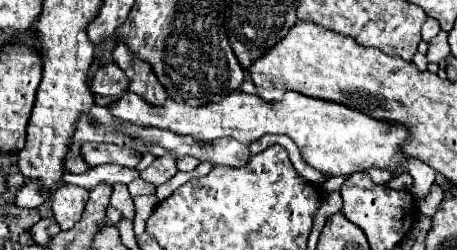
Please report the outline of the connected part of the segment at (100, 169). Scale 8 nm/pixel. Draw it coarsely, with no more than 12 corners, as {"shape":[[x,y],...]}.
{"shape":[[97,165],[89,173],[65,173],[65,183],[91,189],[99,183],[131,183],[137,169]]}

